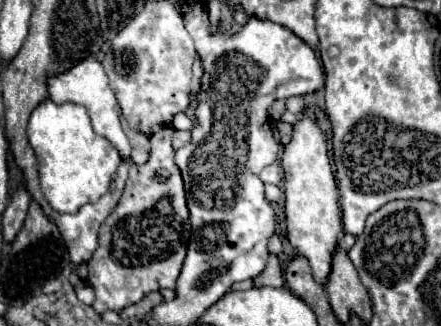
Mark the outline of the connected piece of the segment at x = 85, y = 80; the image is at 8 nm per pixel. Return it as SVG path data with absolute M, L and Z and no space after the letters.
M87 56L85 60L81 60L81 64L75 64L73 68L65 70L65 72L59 72L59 74L49 74L47 76L47 90L49 90L49 98L57 104L63 104L63 102L73 102L73 104L81 104L87 108L89 112L89 118L93 122L93 128L97 134L105 136L117 150L123 158L129 158L129 152L131 152L131 144L127 140L127 136L123 134L121 130L121 124L119 124L119 104L117 104L117 98L113 94L113 90L109 88L109 80L105 76L105 70L103 70L103 64L93 58L93 56Z

